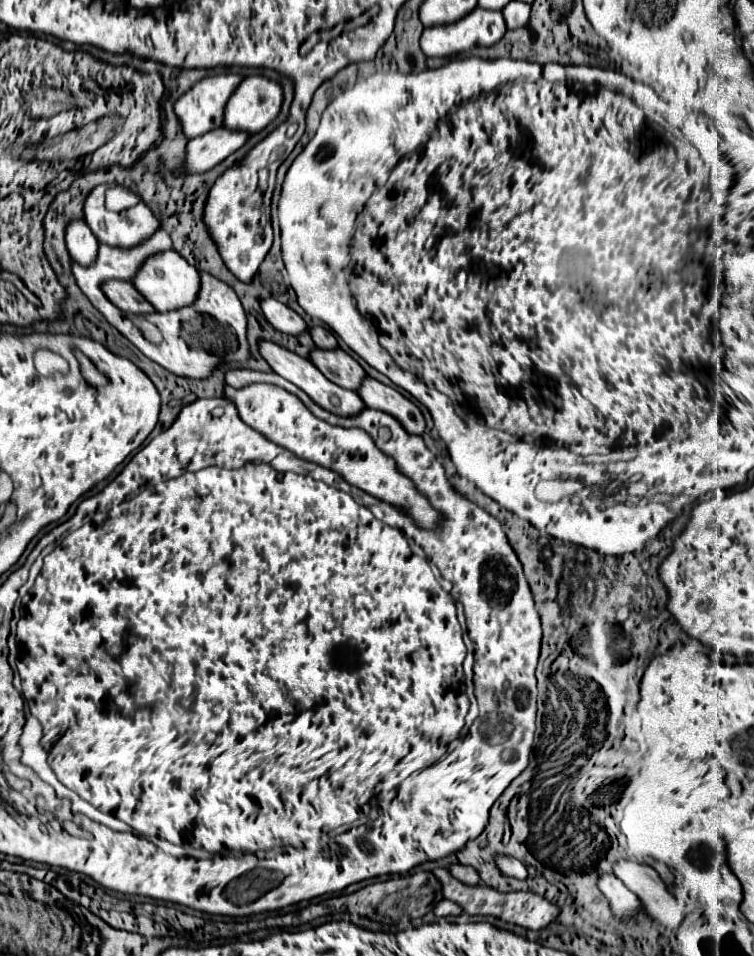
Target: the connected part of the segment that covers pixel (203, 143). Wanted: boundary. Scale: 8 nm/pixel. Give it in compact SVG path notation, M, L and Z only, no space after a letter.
M222 126L220 130L210 130L200 138L188 140L188 146L186 146L188 158L186 158L186 164L182 166L182 172L200 174L214 168L230 154L234 154L238 148L242 148L248 138L250 134L242 130L228 130Z

